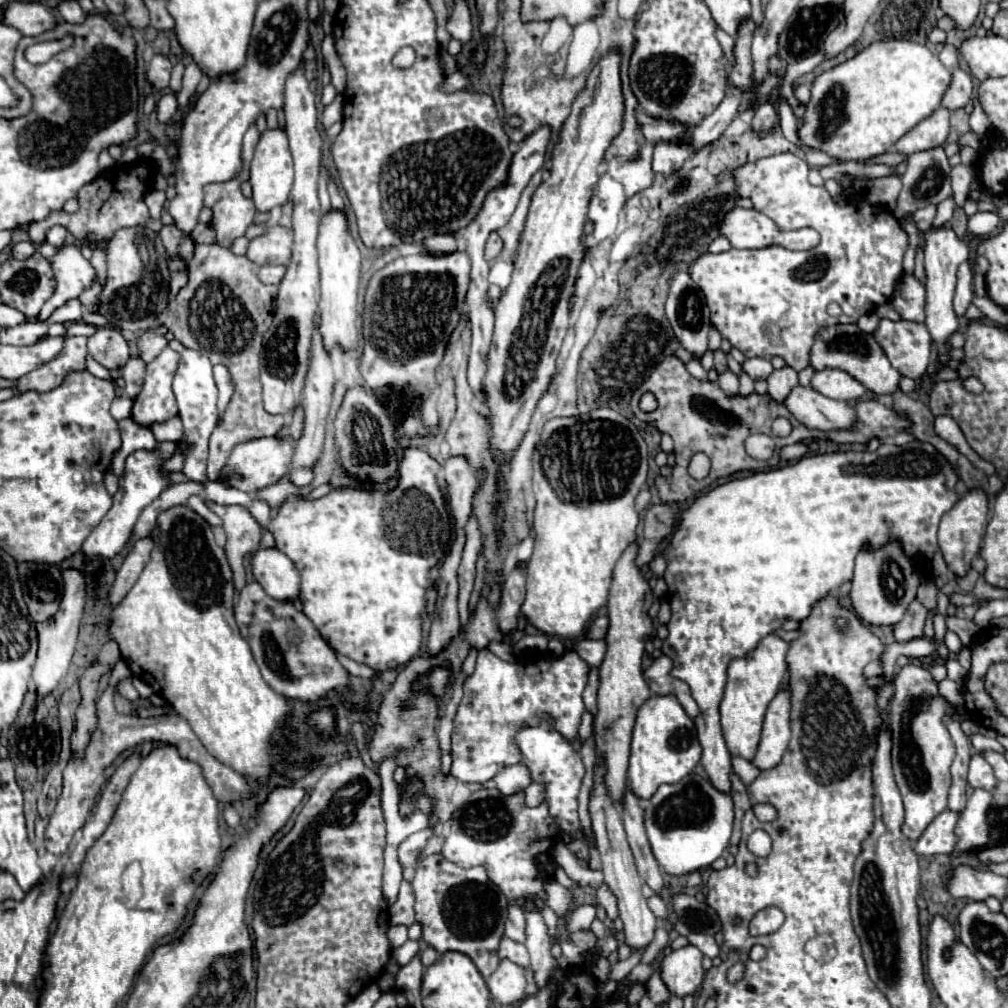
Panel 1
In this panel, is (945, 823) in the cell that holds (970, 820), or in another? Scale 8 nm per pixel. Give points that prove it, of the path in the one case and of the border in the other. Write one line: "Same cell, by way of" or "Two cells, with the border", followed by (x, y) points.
Two cells, with the border (949, 856), (950, 853), (955, 849), (955, 844), (957, 843), (955, 826), (956, 823), (959, 821), (960, 813)

